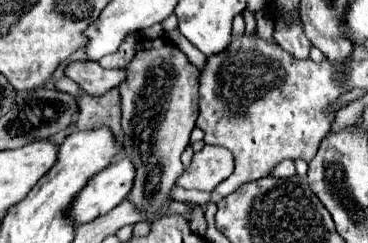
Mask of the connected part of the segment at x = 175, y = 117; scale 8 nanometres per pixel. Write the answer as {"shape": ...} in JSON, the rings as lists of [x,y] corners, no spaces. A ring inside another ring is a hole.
{"shape":[[[166,38],[156,40],[140,40],[136,48],[134,60],[126,68],[126,80],[118,86],[122,98],[122,146],[126,156],[130,156],[136,178],[134,188],[130,190],[130,202],[136,204],[142,212],[154,214],[160,210],[166,200],[170,200],[170,190],[176,184],[176,178],[182,174],[184,166],[180,162],[180,154],[190,142],[190,132],[196,124],[198,116],[198,76],[200,70],[188,62],[186,54]]]}

